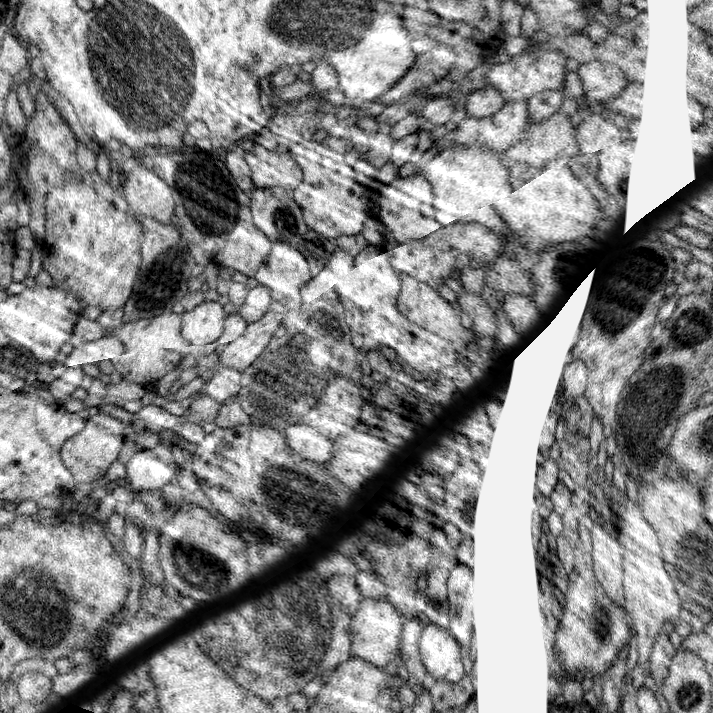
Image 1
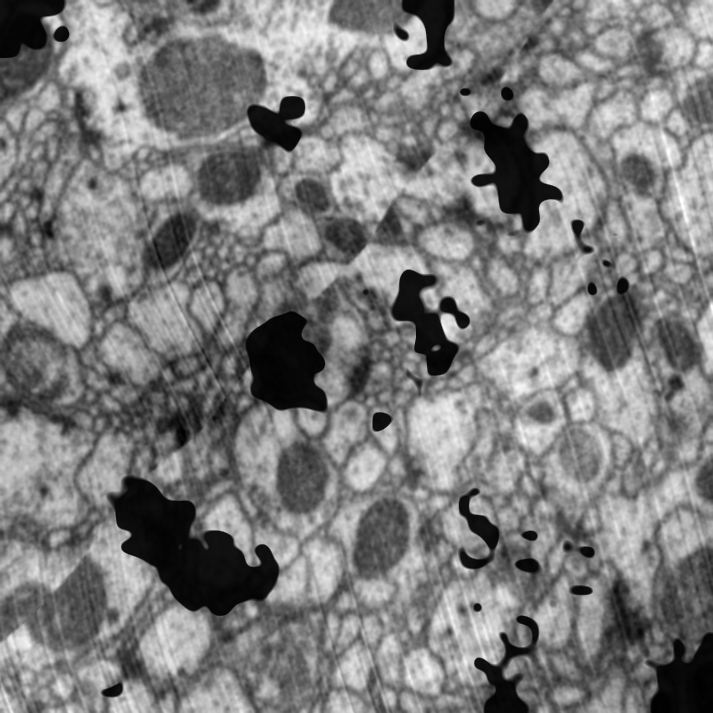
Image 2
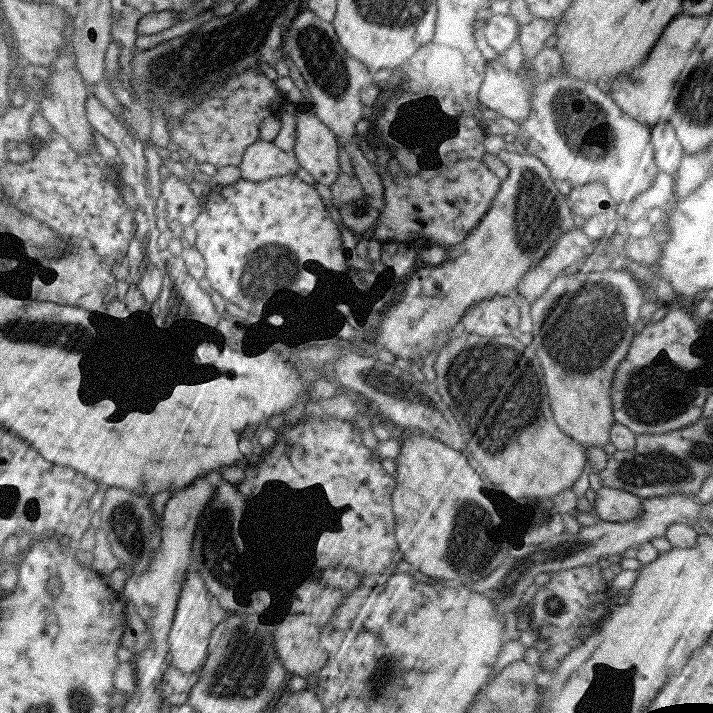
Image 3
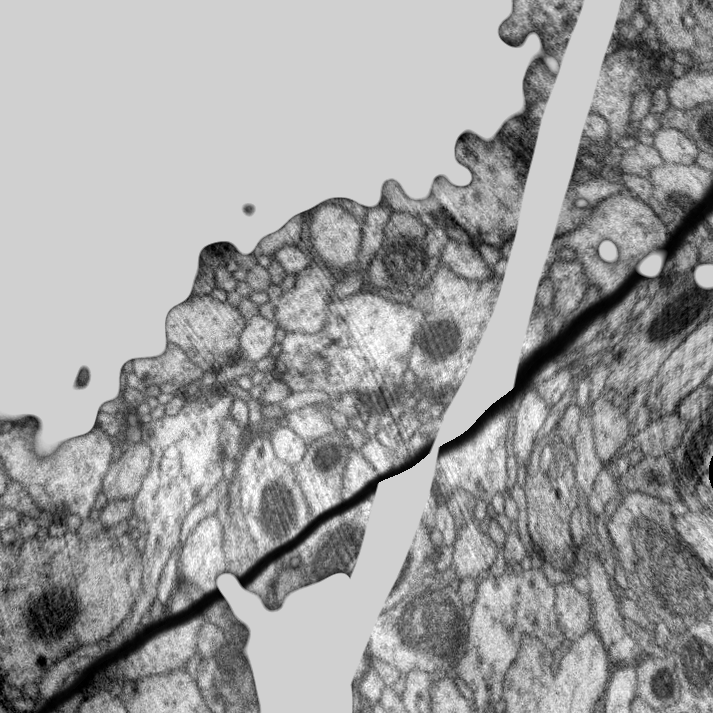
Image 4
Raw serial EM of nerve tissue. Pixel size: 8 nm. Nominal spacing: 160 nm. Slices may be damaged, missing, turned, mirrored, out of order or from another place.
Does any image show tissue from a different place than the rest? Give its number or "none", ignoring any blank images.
3

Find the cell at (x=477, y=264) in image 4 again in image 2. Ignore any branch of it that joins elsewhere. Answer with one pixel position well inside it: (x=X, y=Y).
(x=498, y=273)

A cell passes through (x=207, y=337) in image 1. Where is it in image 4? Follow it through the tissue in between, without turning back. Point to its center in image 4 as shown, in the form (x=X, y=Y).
(x=259, y=338)

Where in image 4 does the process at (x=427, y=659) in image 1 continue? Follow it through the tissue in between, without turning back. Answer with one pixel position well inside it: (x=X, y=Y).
(x=453, y=712)

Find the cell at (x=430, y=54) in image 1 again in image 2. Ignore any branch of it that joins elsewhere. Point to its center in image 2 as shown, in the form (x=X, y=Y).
(x=417, y=90)

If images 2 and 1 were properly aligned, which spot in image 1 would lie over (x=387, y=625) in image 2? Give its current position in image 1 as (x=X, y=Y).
(x=403, y=600)

